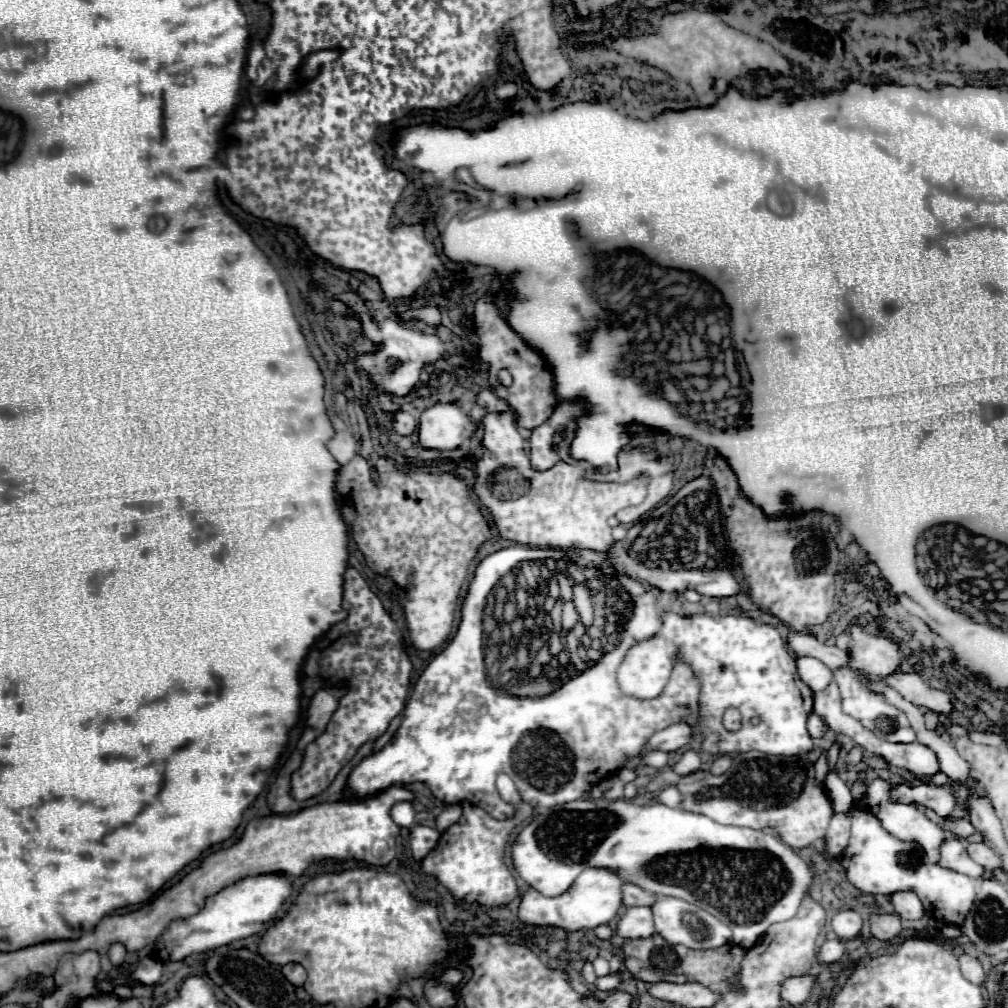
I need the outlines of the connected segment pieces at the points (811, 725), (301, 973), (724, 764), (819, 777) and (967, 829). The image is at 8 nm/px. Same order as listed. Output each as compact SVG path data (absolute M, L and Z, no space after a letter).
M814 712L808 716L808 732L810 732L812 738L822 738L826 734L824 720L818 714L814 714Z
M286 964L282 966L282 974L294 984L294 986L302 986L306 980L306 970L300 964Z
M724 754L724 756L716 756L714 762L712 762L710 772L712 772L712 774L724 774L724 772L730 768L730 764L732 764L732 758L730 758L728 754Z
M822 754L814 766L816 766L816 782L822 784L822 780L826 780L828 776L828 754Z
M944 818L944 820L942 820L942 828L954 832L954 834L960 836L960 838L968 838L968 836L972 836L972 834L976 832L976 828L974 828L974 826L970 824L970 820L966 820L966 818L954 818L954 820Z

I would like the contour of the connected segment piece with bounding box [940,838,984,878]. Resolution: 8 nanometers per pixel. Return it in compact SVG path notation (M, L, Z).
M946 840L942 844L942 858L940 858L940 866L950 868L954 872L962 872L966 876L972 878L980 878L984 874L984 868L980 864L974 864L974 860L970 860L966 846L960 840Z

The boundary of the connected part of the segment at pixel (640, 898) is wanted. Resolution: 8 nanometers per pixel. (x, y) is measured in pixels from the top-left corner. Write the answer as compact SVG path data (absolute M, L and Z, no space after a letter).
M624 884L624 904L626 906L652 906L654 900L658 900L654 892L638 888L636 884Z

